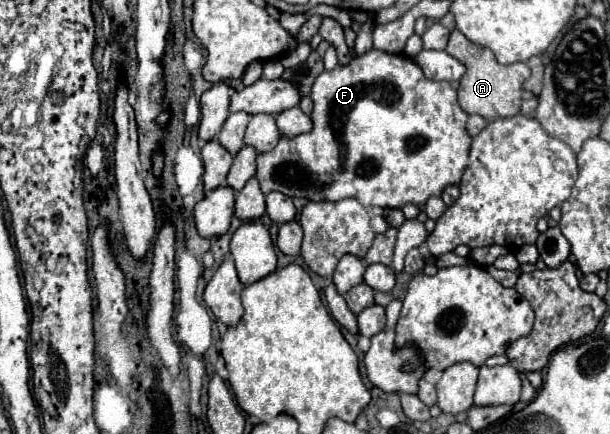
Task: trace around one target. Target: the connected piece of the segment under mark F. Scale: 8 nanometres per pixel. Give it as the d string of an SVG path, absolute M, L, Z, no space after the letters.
M369 50L361 56L353 56L349 64L339 64L335 70L331 72L323 72L313 88L311 88L311 100L313 100L313 130L309 134L301 134L301 136L281 136L279 144L257 156L257 180L261 184L261 190L265 194L277 190L289 198L307 198L309 202L321 202L321 200L343 200L343 198L355 198L359 200L365 208L403 208L405 204L425 204L431 196L441 196L443 188L449 184L459 184L461 176L469 164L469 150L471 150L471 136L465 128L469 114L463 112L459 108L457 102L457 92L451 88L449 82L437 82L437 80L429 80L425 78L423 70L415 64L413 58L403 56L403 54L387 54L387 52L379 52L379 50Z

